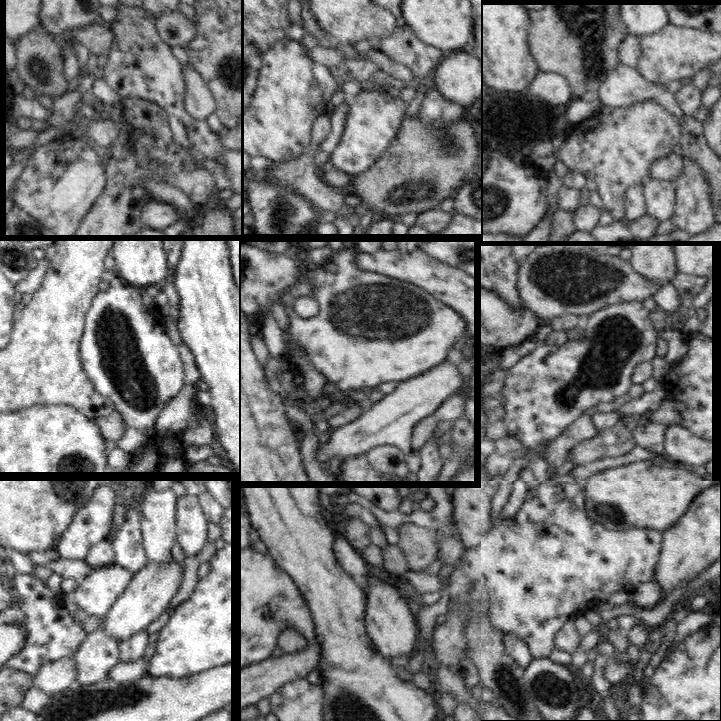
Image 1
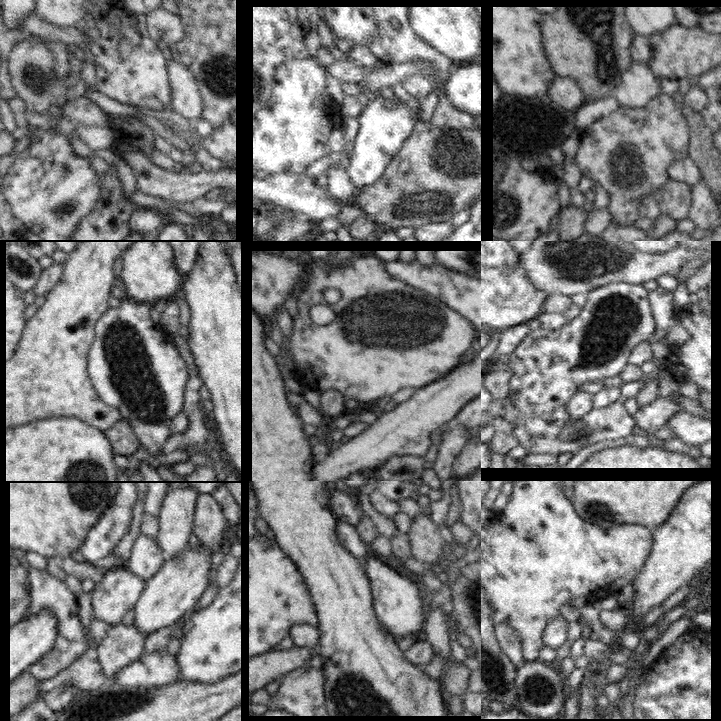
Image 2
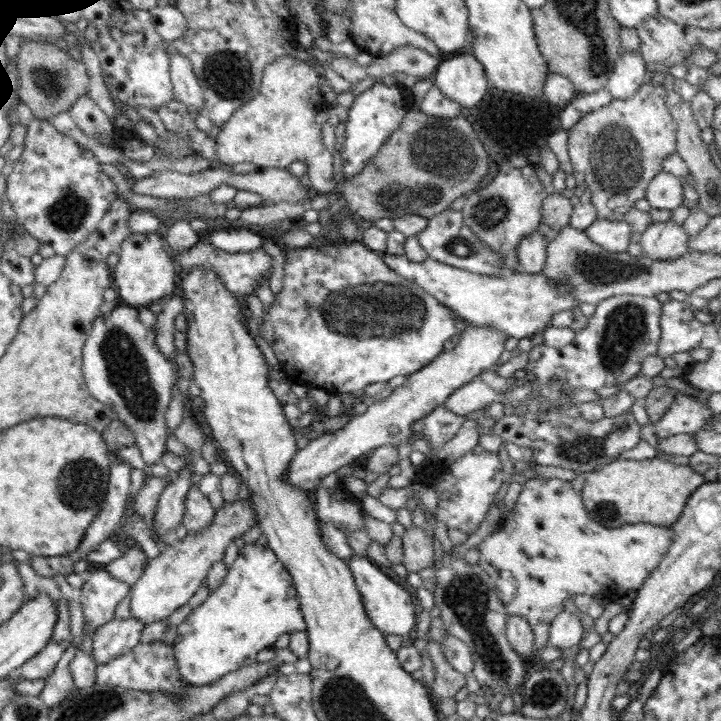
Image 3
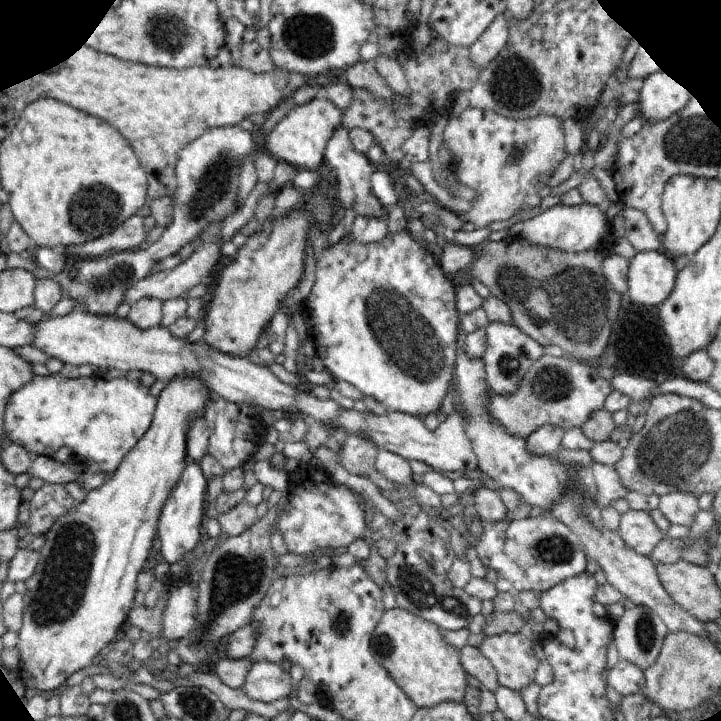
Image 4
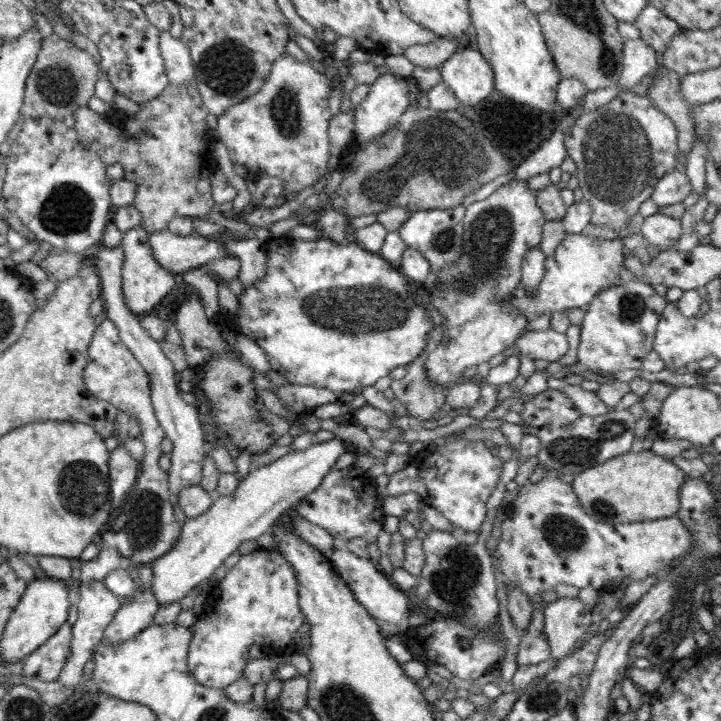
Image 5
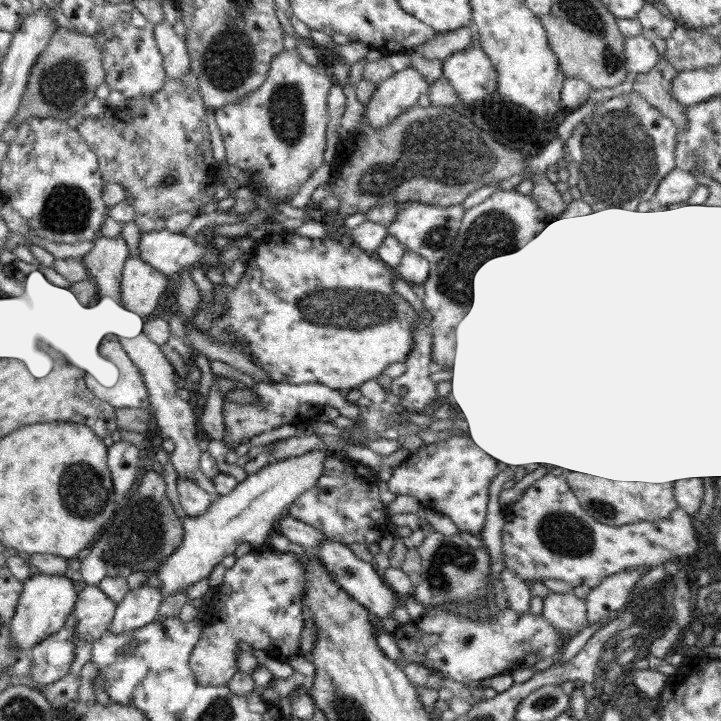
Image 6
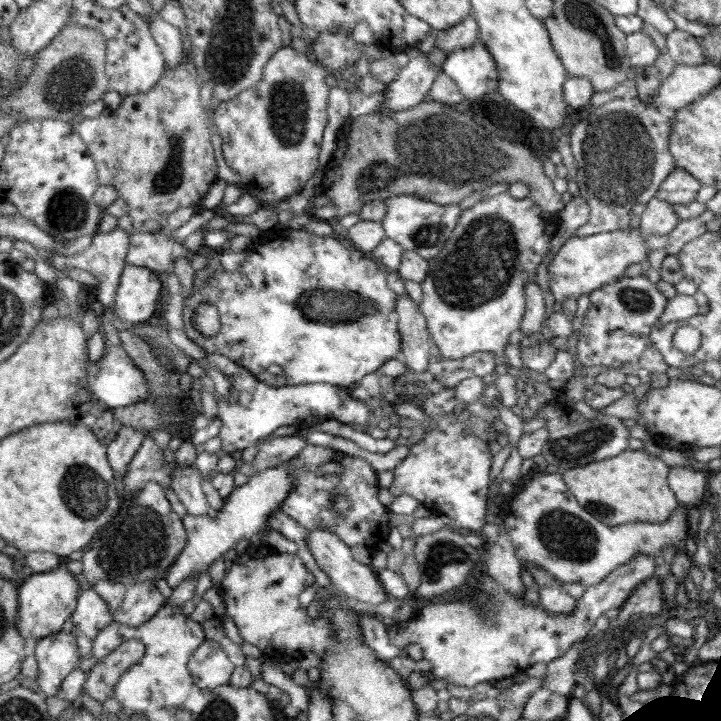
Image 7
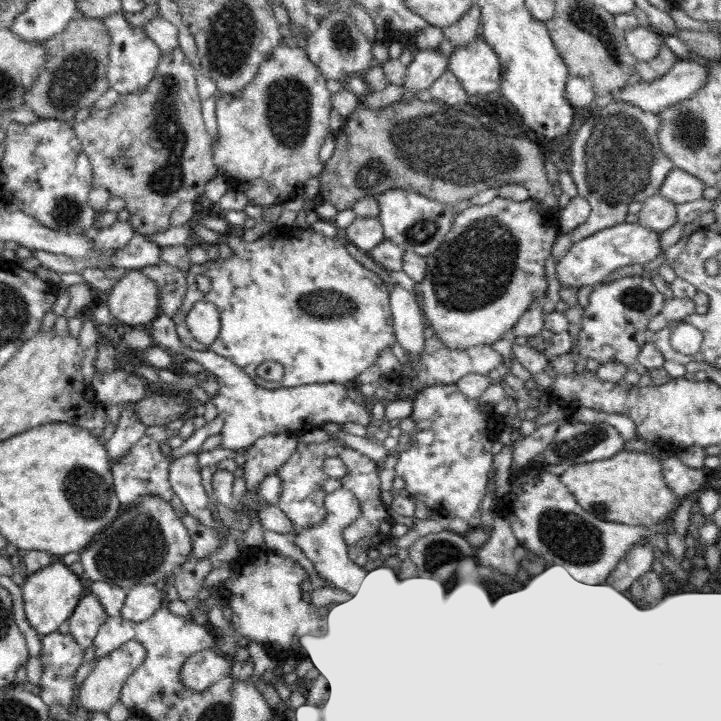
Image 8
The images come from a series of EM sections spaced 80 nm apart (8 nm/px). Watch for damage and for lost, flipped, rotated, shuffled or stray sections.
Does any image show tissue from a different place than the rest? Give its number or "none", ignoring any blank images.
none

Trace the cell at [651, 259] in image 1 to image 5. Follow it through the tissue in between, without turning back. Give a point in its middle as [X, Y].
[663, 232]

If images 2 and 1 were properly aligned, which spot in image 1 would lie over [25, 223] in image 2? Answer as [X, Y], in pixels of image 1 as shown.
[35, 218]

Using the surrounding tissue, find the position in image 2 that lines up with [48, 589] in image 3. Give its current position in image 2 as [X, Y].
[58, 591]

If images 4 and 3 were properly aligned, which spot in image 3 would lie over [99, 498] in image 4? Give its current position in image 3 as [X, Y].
[317, 653]

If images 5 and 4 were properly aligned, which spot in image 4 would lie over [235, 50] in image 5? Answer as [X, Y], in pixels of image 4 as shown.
[537, 76]

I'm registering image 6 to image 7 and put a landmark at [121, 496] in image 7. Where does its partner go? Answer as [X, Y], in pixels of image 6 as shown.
[121, 496]

